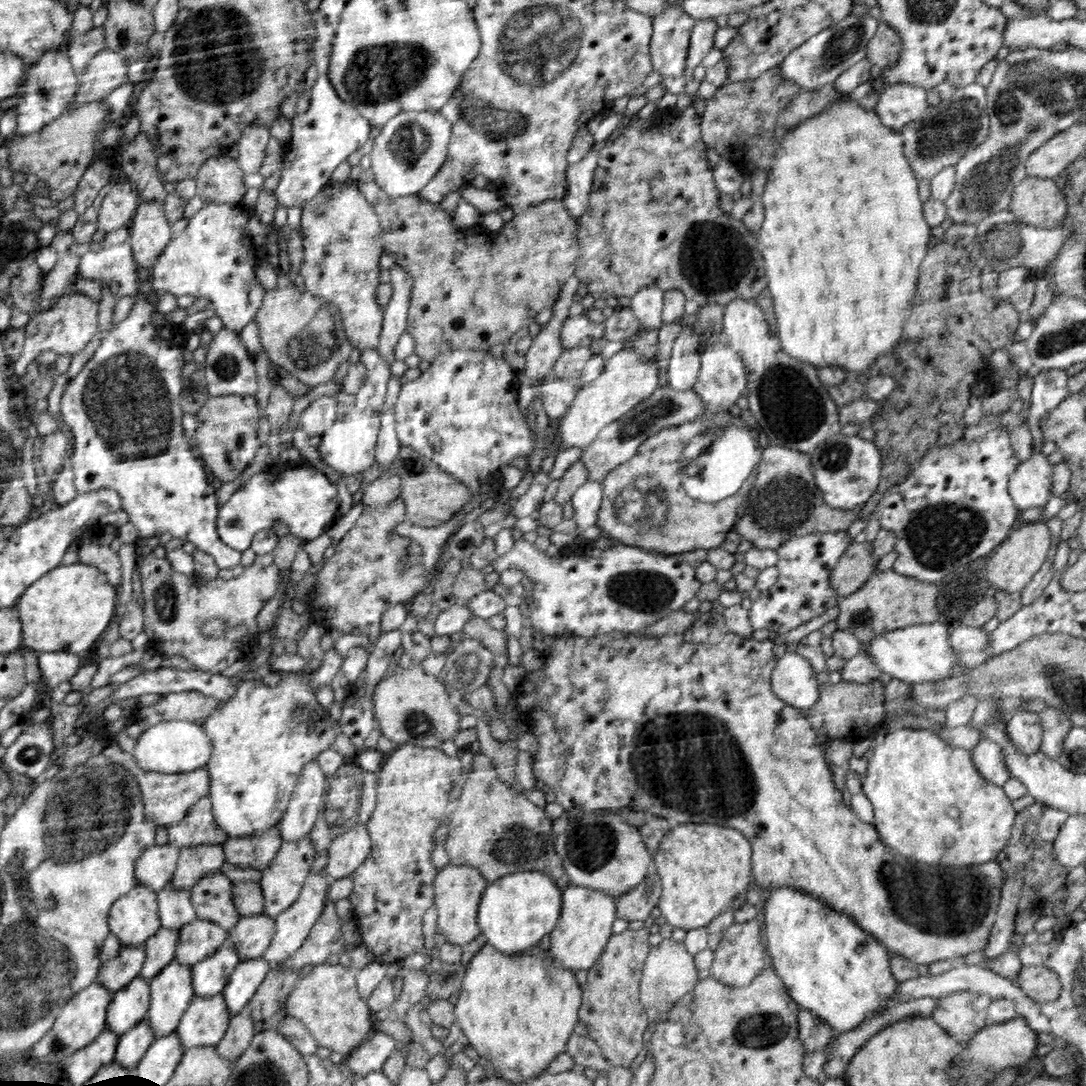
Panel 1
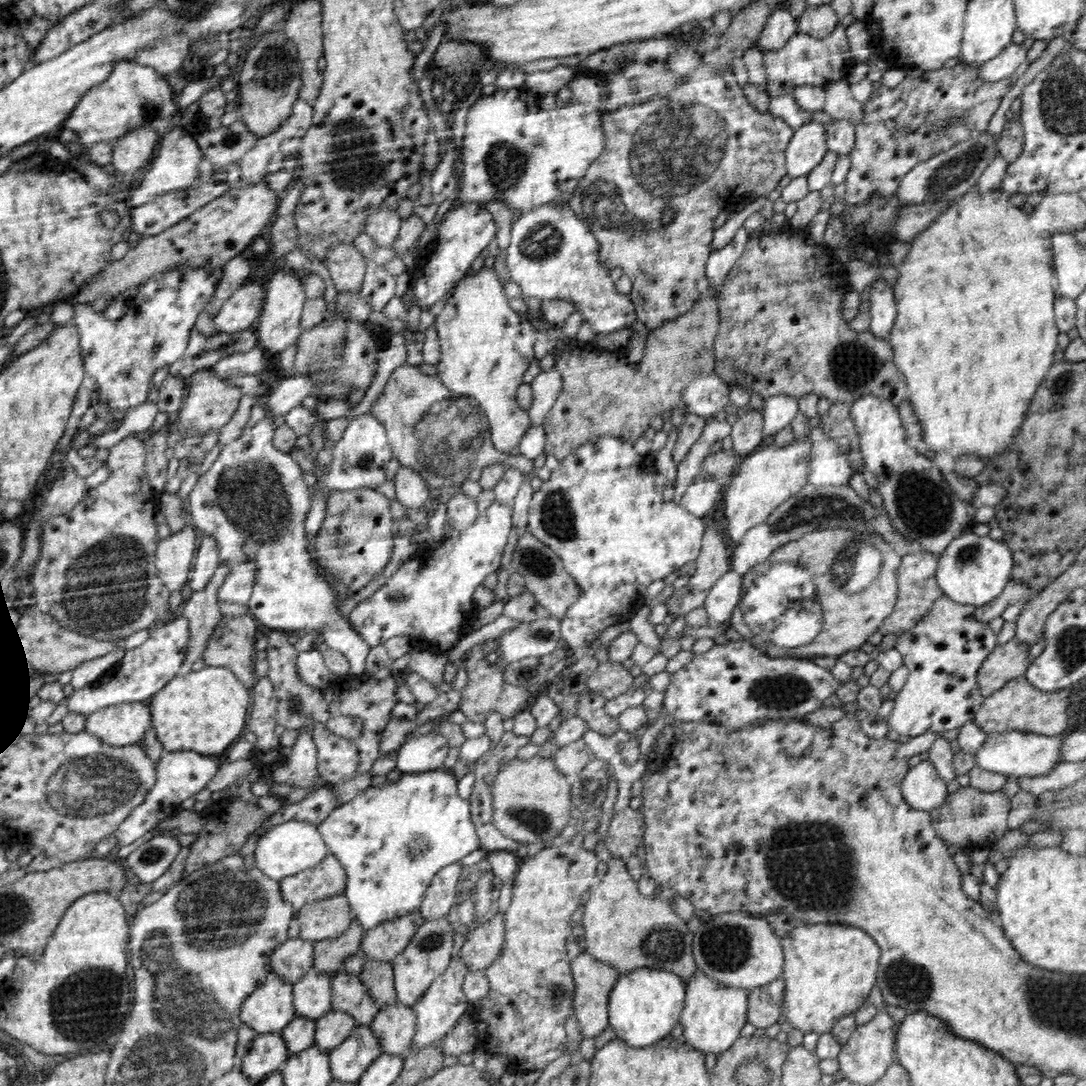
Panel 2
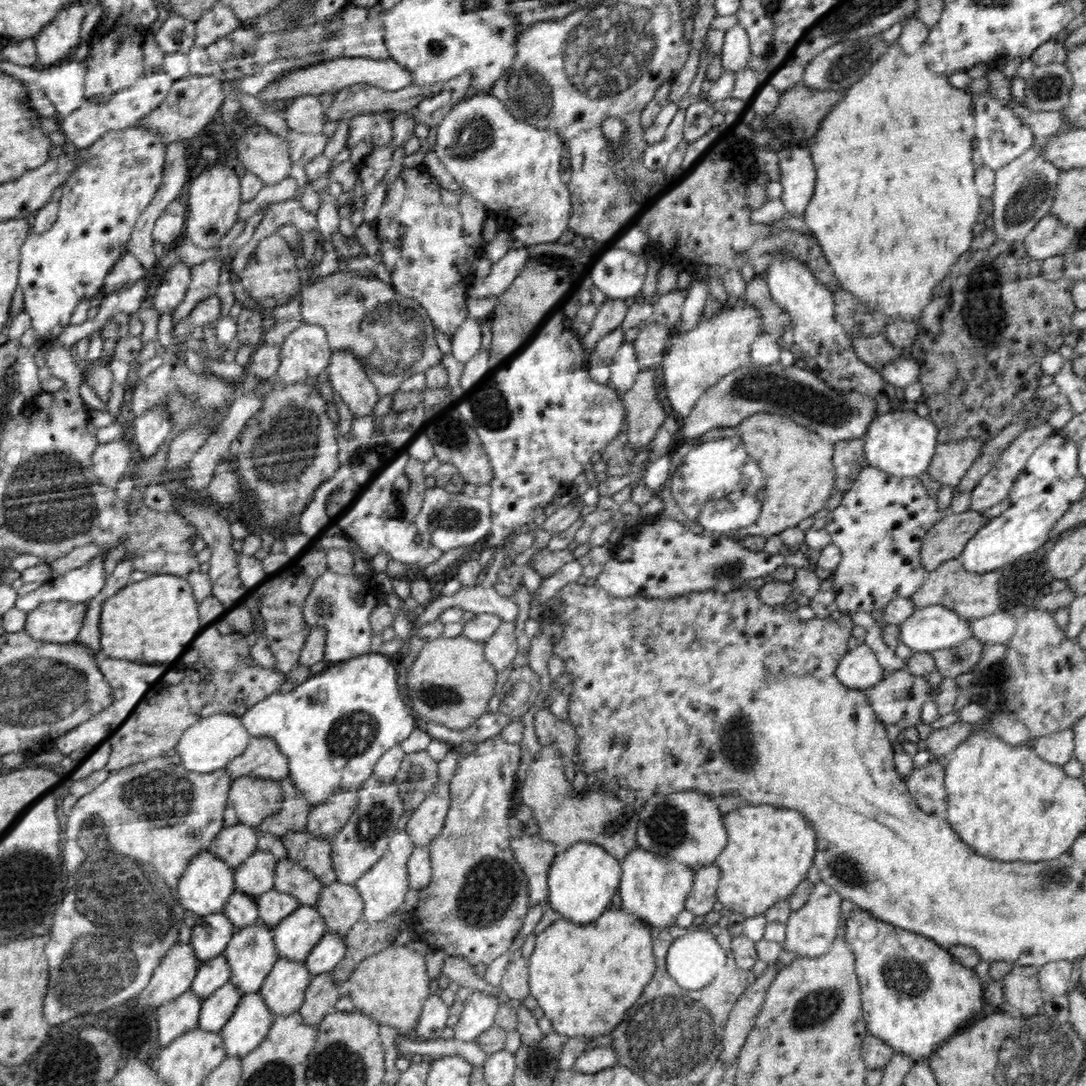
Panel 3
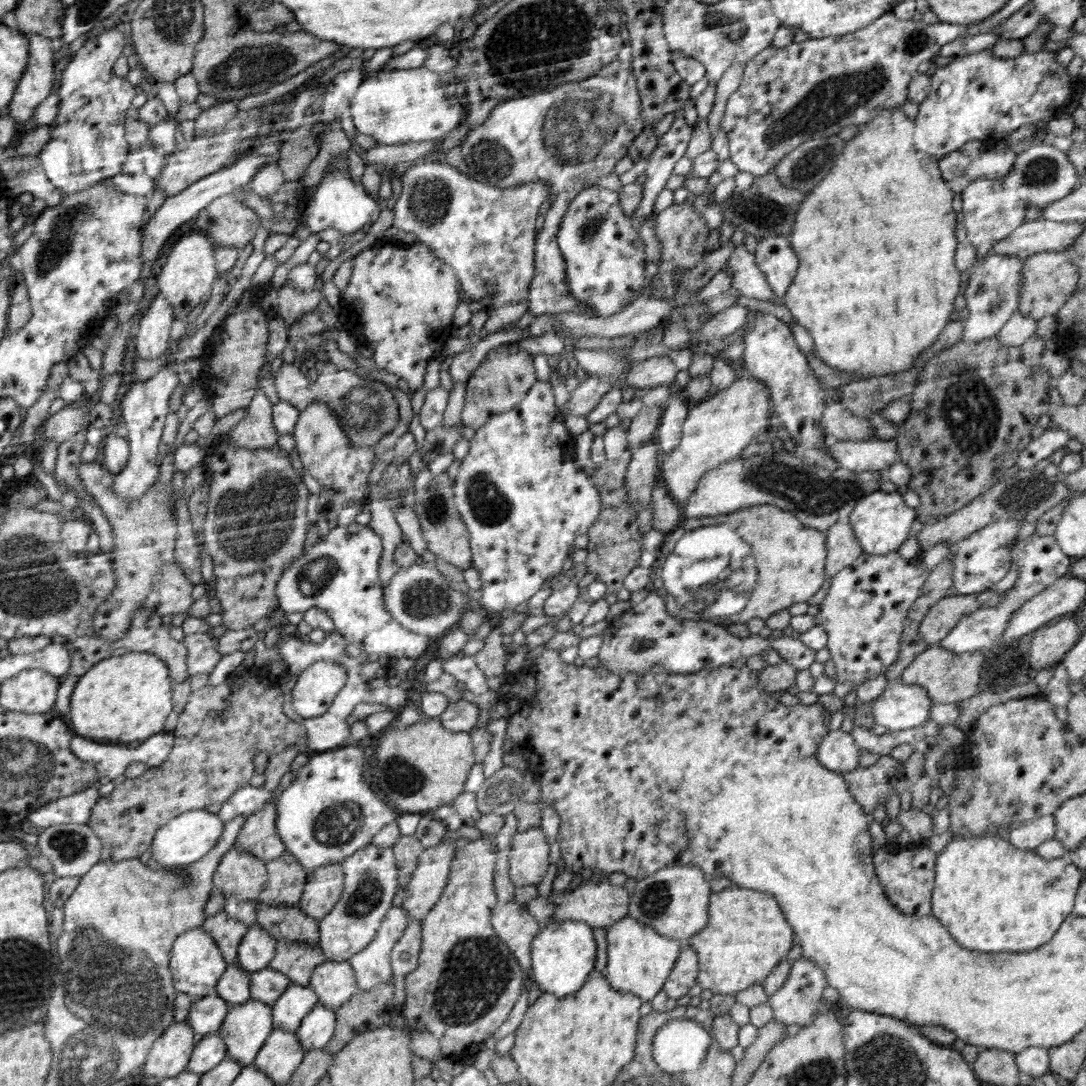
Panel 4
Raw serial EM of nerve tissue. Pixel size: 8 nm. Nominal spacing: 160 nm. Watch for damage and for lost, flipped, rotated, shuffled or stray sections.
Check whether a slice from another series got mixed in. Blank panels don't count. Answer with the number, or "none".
none

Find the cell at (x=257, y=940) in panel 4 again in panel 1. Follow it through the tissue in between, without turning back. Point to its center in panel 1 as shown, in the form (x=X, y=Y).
(x=177, y=912)

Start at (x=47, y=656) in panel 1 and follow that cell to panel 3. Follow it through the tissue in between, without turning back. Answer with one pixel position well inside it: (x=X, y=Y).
(x=132, y=684)

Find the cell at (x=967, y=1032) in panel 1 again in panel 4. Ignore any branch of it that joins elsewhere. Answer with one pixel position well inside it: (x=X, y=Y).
(x=999, y=1068)

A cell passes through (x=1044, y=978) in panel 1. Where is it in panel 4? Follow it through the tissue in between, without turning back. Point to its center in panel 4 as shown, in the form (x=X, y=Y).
(x=1066, y=1061)

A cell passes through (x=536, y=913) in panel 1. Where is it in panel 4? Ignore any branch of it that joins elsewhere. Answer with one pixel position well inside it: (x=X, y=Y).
(x=563, y=956)

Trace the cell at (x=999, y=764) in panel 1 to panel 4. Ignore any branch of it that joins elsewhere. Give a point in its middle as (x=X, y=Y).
(x=1029, y=836)

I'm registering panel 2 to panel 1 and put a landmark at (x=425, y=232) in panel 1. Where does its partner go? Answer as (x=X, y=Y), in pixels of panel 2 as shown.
(x=562, y=334)

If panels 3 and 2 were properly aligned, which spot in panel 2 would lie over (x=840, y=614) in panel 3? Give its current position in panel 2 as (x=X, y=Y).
(x=903, y=732)

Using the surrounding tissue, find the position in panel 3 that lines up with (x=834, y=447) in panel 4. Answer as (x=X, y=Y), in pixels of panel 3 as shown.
(x=847, y=361)

